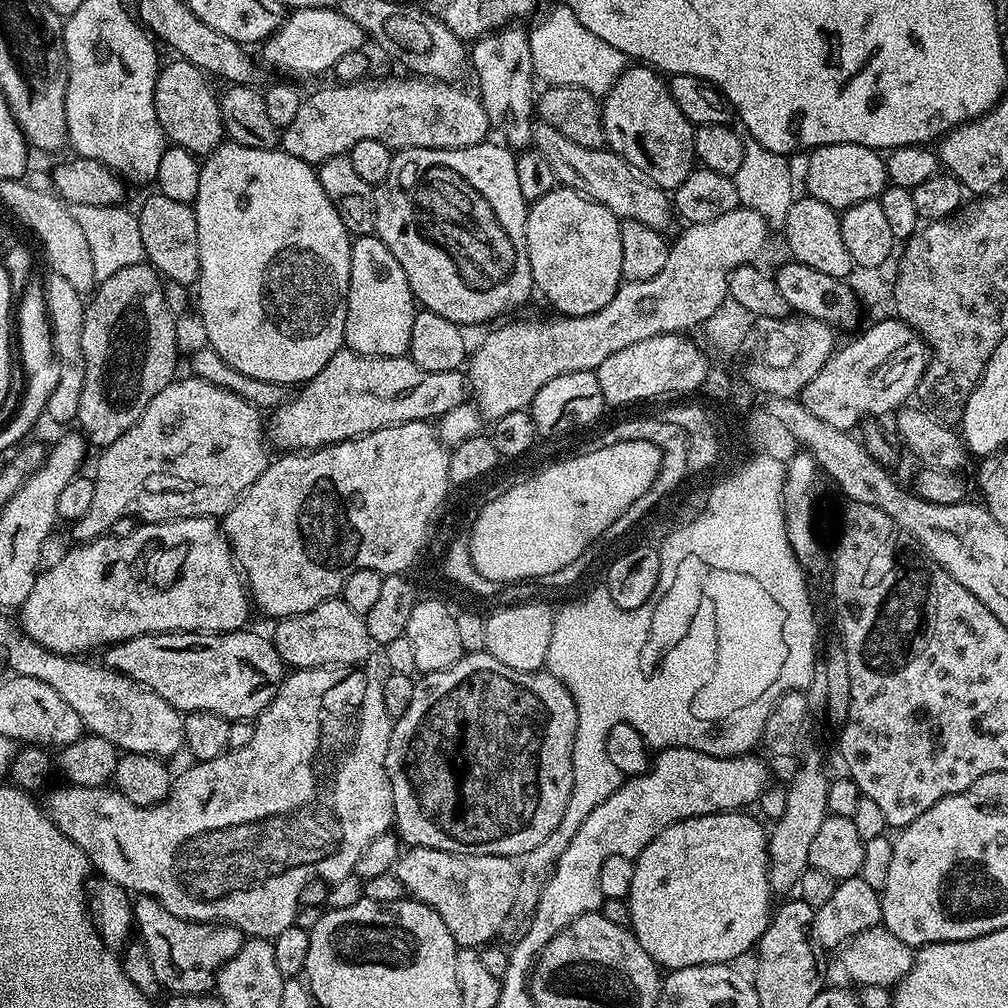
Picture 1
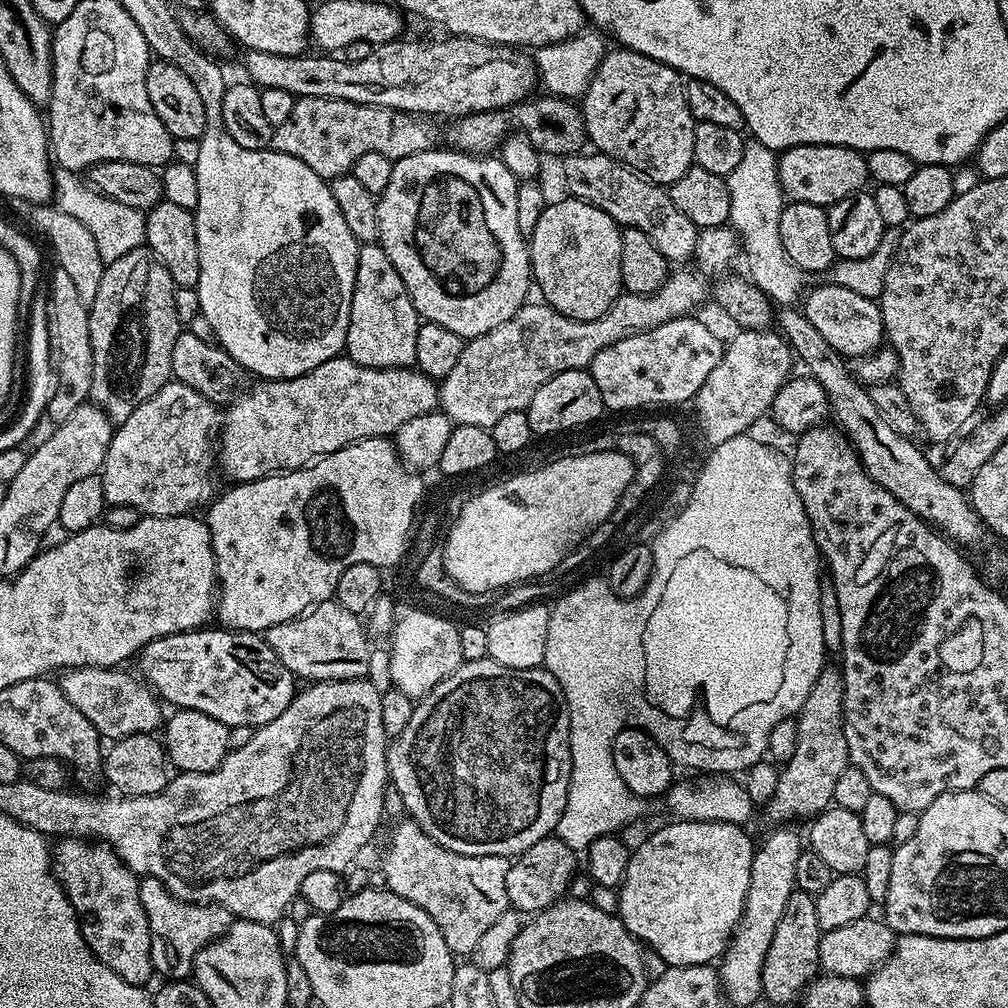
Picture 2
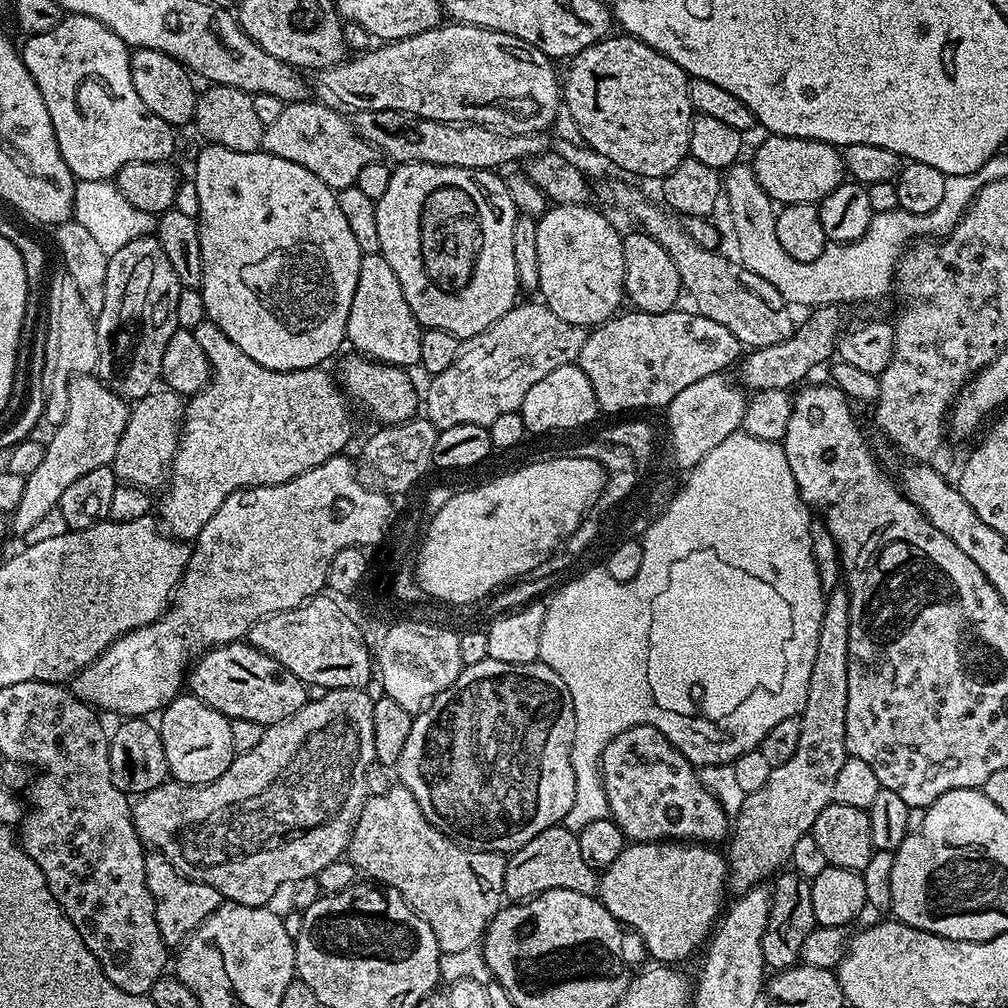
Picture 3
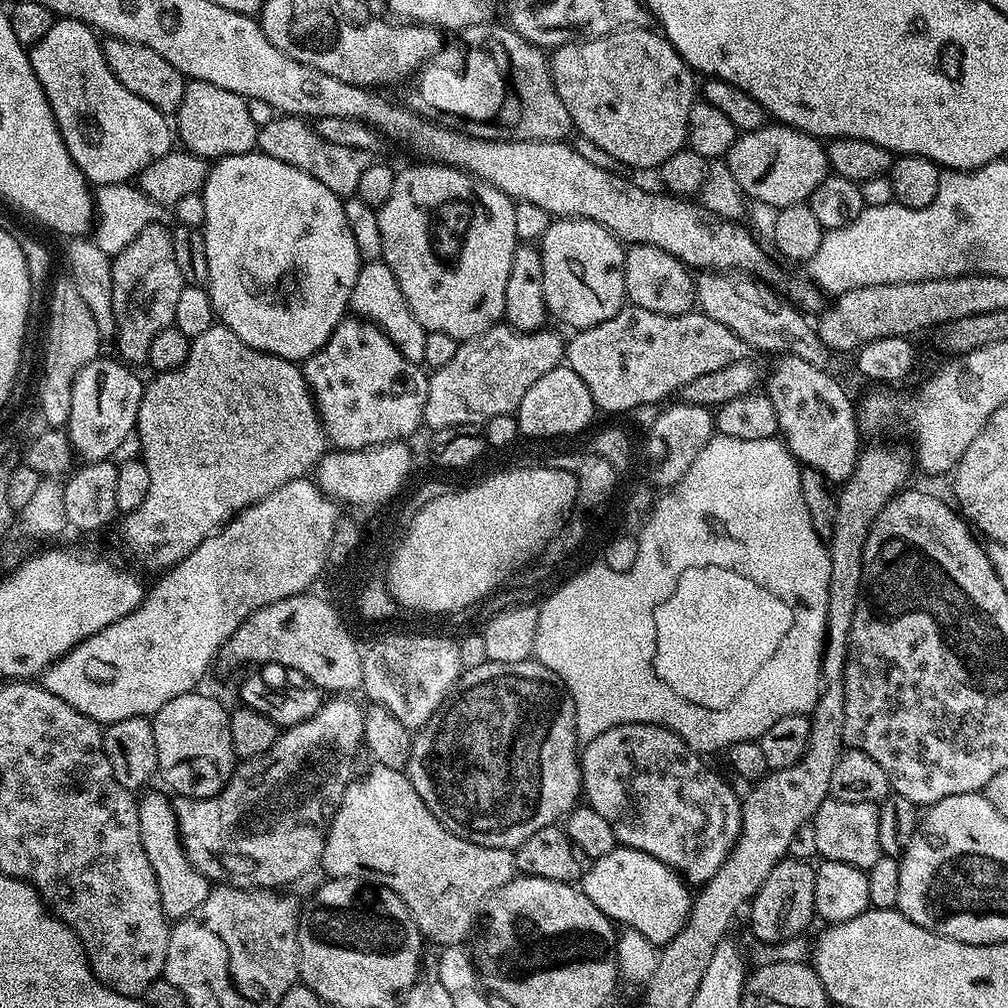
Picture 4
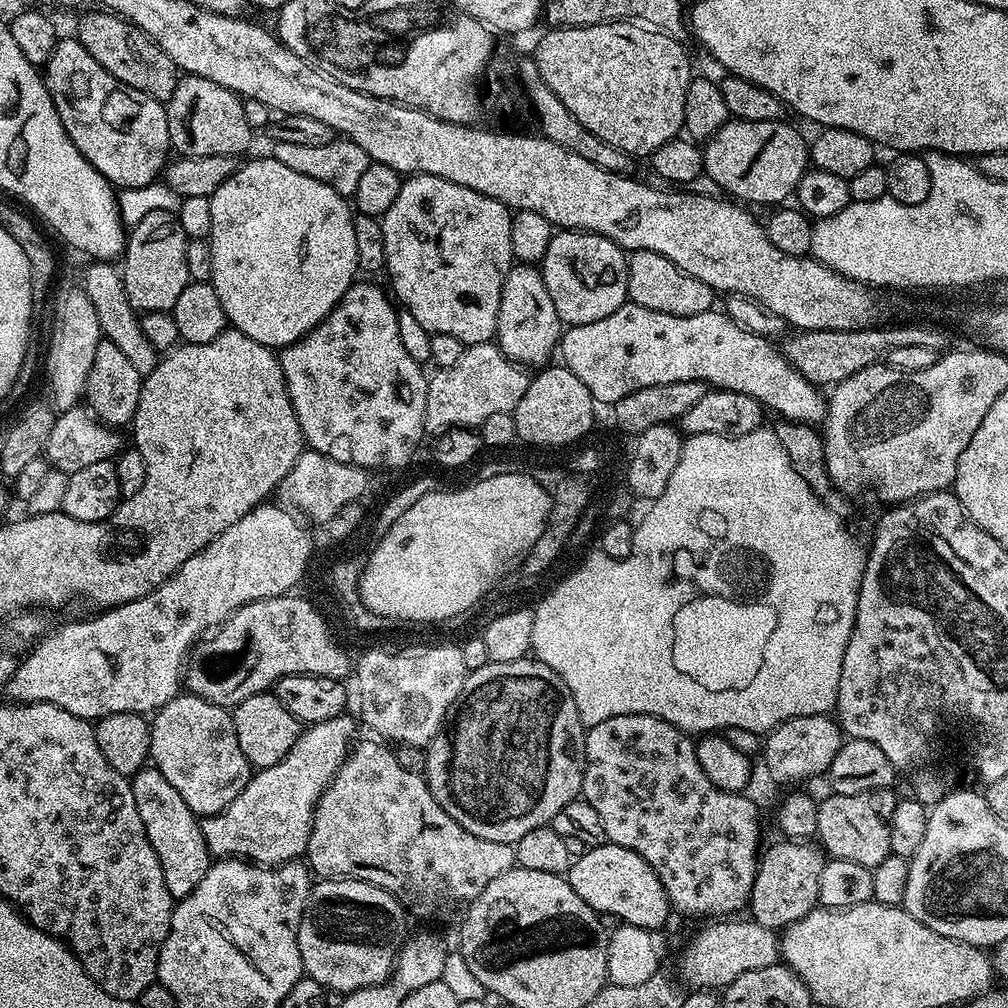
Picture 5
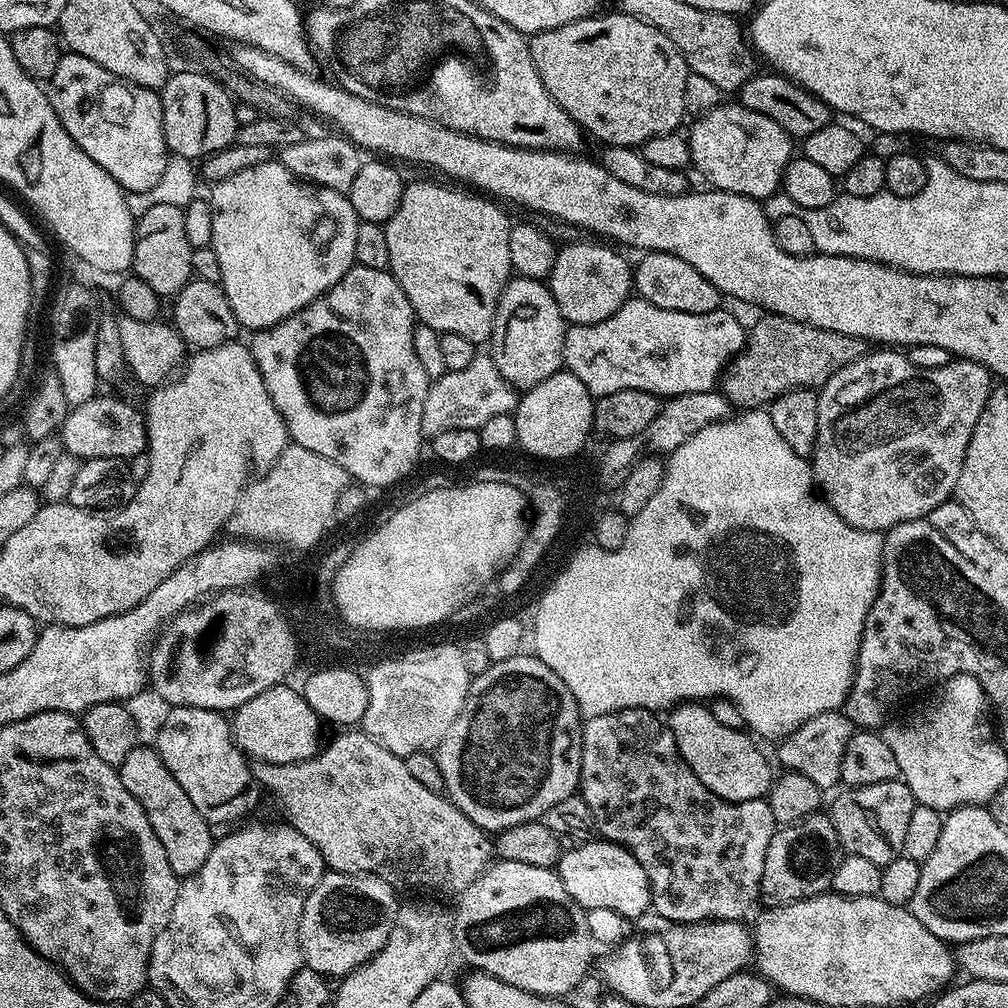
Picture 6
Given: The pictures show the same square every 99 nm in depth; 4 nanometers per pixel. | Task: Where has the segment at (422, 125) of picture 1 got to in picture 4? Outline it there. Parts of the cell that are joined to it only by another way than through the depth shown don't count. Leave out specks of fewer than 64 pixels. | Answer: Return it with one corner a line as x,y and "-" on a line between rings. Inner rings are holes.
277,114
266,126
258,129
256,148
270,158
278,158
278,162
286,162
286,166
294,166
310,178
318,178
326,190
341,198
355,197
358,181
366,171
366,166
374,163
373,157
362,149
350,149
347,146
336,146
324,138
320,138
313,125
302,116
286,116

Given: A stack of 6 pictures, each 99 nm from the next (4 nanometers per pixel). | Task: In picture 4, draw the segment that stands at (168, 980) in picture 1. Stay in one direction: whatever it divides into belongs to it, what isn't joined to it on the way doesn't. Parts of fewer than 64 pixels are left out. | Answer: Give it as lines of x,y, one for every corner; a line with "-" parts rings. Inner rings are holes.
145,791
139,797
138,830
142,834
142,850
146,850
146,858
150,858
150,866
154,866
154,878
158,882
158,894
162,894
162,910
169,921
175,922
186,918
202,902
206,902
210,891
210,882
189,862
180,841
180,831
176,815
172,809
172,800
160,792

